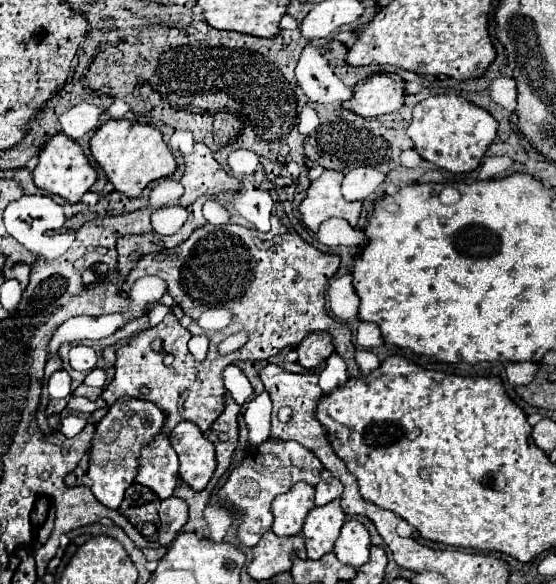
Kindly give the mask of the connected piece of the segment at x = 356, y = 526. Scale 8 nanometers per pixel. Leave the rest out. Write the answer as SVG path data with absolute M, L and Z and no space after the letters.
M348 520L342 526L340 538L336 540L334 554L338 556L340 562L346 562L354 568L366 564L370 560L370 534L368 534L368 530L360 522Z

